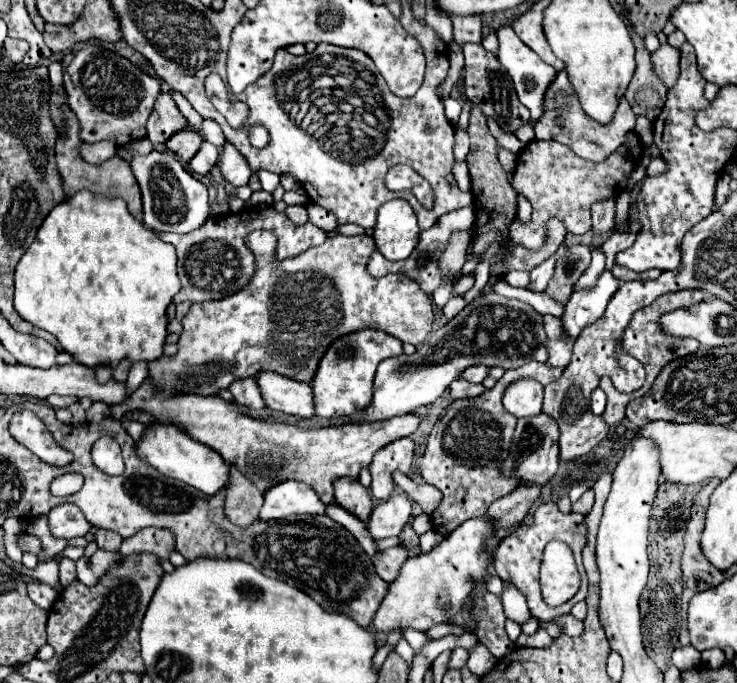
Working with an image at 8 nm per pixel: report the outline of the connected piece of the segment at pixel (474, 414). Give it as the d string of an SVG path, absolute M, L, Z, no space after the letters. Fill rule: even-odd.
M529 362L517 370L509 370L509 374L497 380L497 384L491 390L485 390L481 396L457 400L445 408L445 414L439 418L429 434L421 462L423 480L443 492L443 500L431 516L435 528L443 536L447 536L465 520L485 514L493 500L517 488L517 478L505 476L501 472L501 460L505 460L505 452L509 452L509 444L513 444L515 432L515 416L509 416L509 412L505 412L501 404L505 386L523 376L531 376L533 380L539 380L543 386L547 386L557 380L561 372L563 368L547 368L545 364Z

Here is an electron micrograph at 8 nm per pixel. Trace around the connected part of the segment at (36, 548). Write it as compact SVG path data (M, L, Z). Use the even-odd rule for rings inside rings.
M21 534L21 536L19 536L18 543L22 552L39 554L39 552L43 550L41 540L39 540L37 536L33 536L33 534Z

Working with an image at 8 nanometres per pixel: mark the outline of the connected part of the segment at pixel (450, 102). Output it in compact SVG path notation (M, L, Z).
M447 98L443 100L443 104L444 104L445 115L447 116L447 119L453 125L456 125L462 110L462 106L460 105L459 101L453 98Z

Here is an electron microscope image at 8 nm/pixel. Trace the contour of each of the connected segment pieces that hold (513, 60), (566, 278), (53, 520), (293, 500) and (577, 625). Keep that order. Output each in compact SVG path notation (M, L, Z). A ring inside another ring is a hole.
M501 26L501 28L497 30L497 38L499 38L499 52L497 52L497 58L499 58L499 62L503 64L503 68L507 70L507 74L511 76L521 104L525 104L525 106L529 108L529 112L531 112L529 124L527 124L525 128L519 128L519 130L515 132L515 136L517 136L521 142L527 144L529 140L535 138L535 134L533 134L533 122L535 122L535 120L541 116L541 112L543 112L543 94L545 94L547 86L551 84L551 80L555 78L557 70L551 68L549 64L545 64L531 48L525 48L525 44L521 44L519 36L517 36L509 26Z
M571 246L569 252L565 254L565 258L561 258L557 262L555 268L555 276L547 286L547 294L557 300L559 304L565 304L573 292L573 284L577 282L577 278L583 274L583 270L589 266L591 262L591 248L589 246Z
M59 504L49 512L49 530L55 538L75 538L85 536L91 524L73 504Z
M285 480L281 484L273 484L269 492L265 492L265 504L259 512L263 520L281 520L295 514L323 514L325 504L319 496L299 480Z
M571 614L569 616L559 616L557 620L551 620L551 622L557 624L561 628L561 632L567 634L567 636L579 636L583 632L583 622L573 618Z

